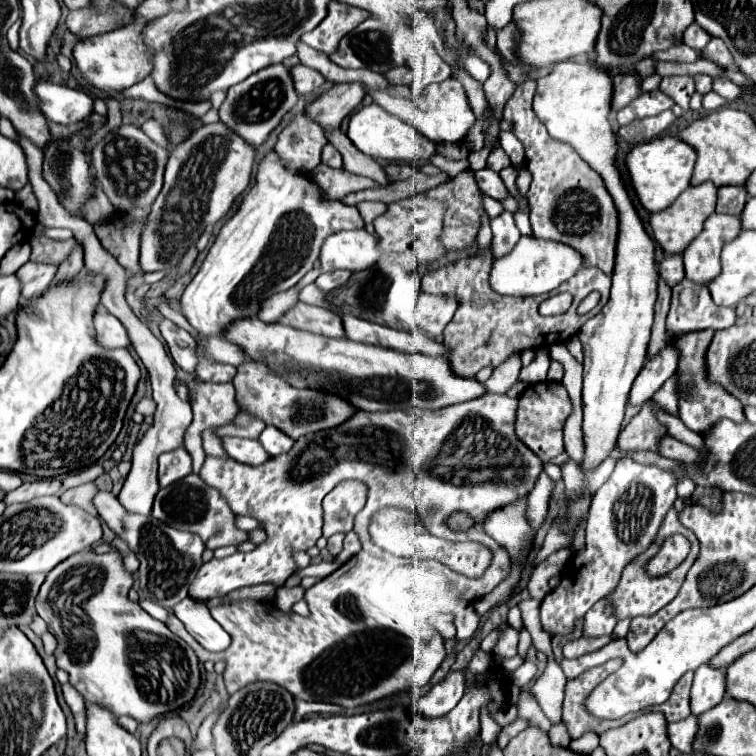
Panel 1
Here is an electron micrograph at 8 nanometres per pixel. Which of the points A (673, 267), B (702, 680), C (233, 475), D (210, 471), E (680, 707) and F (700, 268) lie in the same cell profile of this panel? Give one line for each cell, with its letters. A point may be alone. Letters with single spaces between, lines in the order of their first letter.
A
B
C D
E
F

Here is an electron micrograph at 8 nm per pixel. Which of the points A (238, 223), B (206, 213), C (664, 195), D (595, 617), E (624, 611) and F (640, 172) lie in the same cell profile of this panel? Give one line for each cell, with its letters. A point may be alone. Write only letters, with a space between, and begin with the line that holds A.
A
B
C F
D
E

